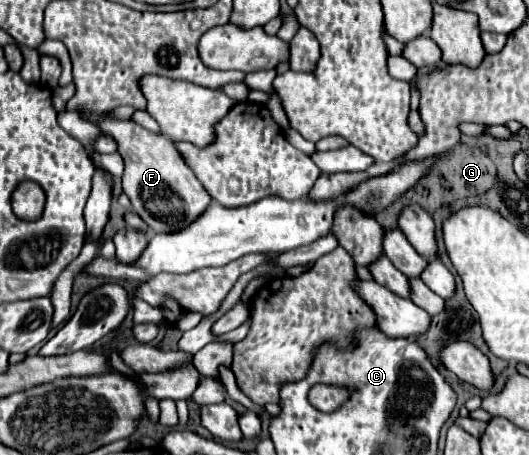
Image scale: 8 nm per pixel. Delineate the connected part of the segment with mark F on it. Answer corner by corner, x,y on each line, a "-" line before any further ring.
91,114
85,118
99,122
103,132
117,140
119,152
125,160
123,192
131,198
133,210
143,218
143,222
147,222
153,232
171,234
183,230
195,222
211,204
213,198
205,186
201,186
193,170
189,170
189,164
185,158
181,158
179,150
169,138
153,134
131,120
113,120
107,114

